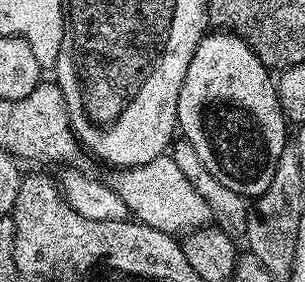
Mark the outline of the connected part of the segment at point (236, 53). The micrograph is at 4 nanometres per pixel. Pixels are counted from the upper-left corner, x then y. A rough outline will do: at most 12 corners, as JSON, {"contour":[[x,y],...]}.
{"contour":[[211,31],[176,124],[236,194],[268,190],[288,147],[271,69]]}

